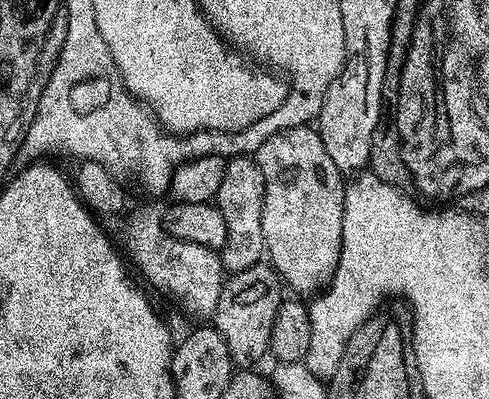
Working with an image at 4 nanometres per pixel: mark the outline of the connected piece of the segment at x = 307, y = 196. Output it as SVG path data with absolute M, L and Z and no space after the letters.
M304 126L298 128L285 129L283 132L273 134L271 138L253 155L255 165L261 170L263 181L265 182L265 194L263 195L263 205L261 206L261 230L265 234L265 252L269 257L269 263L276 272L279 273L282 283L292 288L292 293L311 292L315 294L320 291L334 277L336 268L339 267L339 255L343 249L343 206L345 203L345 187L343 188L344 173L339 171L338 166L329 156L329 150L325 150L325 142L319 137L318 131L314 127Z

